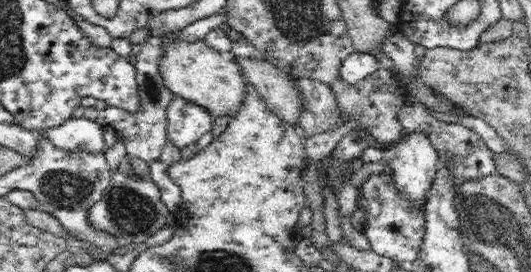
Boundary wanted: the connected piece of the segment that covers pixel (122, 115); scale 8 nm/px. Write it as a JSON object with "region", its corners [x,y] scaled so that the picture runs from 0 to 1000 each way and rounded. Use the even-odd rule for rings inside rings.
{"region":[[[284,132],[267,162],[267,191],[256,213],[258,316],[267,364],[264,412],[239,412],[218,393],[185,408],[181,449],[205,478],[211,493],[224,493],[232,507],[239,566],[258,574],[264,588],[282,599],[299,588],[301,563],[315,511],[315,408],[324,368],[330,360],[320,327],[311,320],[307,283],[299,257],[303,206],[307,206],[307,154],[303,136]]]}

